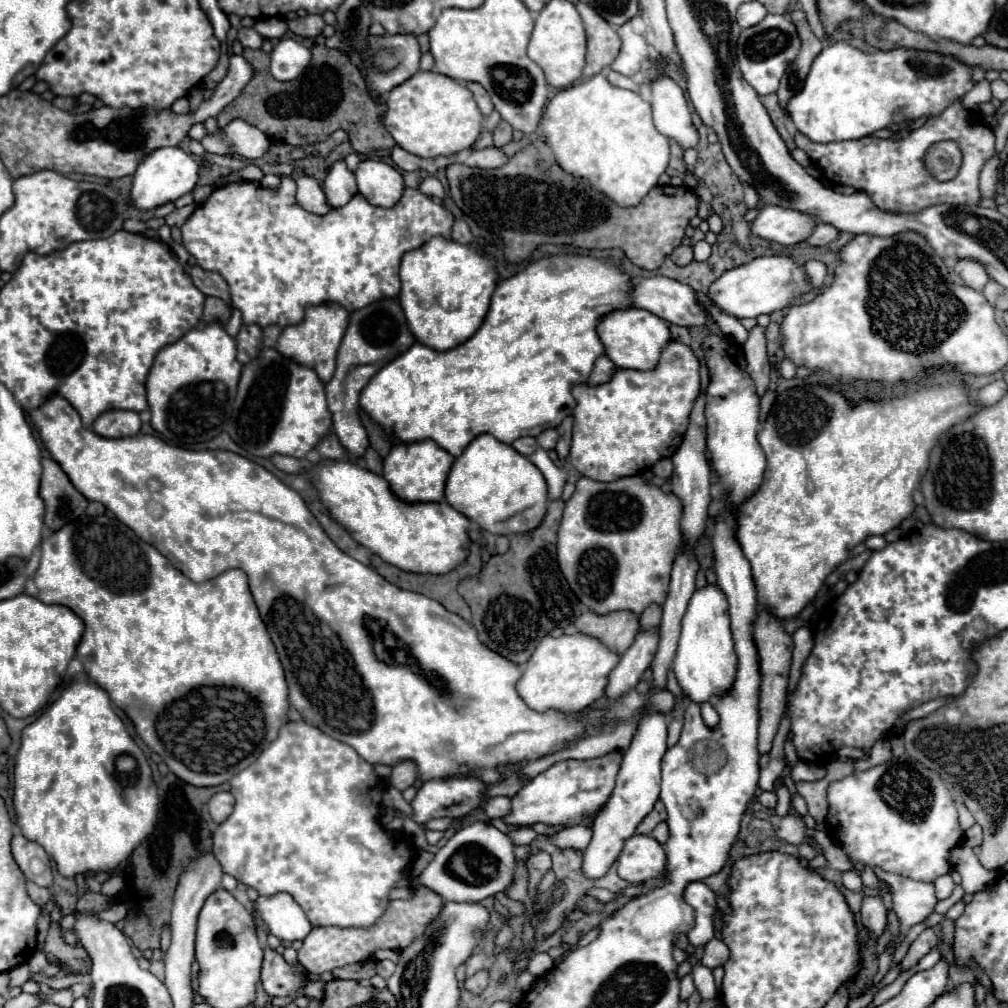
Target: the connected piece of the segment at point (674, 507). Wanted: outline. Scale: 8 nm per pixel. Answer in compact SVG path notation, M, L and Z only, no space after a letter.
M640 476L616 482L580 478L558 530L558 564L574 594L594 612L630 610L642 614L652 602L662 604L672 562L682 542L682 504Z

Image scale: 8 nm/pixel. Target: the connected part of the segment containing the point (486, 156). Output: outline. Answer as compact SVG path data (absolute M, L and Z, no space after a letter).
M488 146L482 150L472 150L464 164L474 166L474 168L500 168L506 162L508 162L508 156L500 148Z

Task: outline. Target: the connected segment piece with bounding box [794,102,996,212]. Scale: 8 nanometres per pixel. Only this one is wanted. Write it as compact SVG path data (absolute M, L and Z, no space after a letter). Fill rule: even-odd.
M954 102L948 106L940 116L928 118L928 122L908 132L900 140L884 140L876 136L866 136L860 140L850 142L828 142L828 144L816 144L808 140L804 134L796 132L794 142L800 150L804 150L810 160L820 168L824 176L830 182L846 184L856 190L868 192L868 196L874 200L874 204L888 212L920 212L926 206L934 204L978 204L980 190L978 190L978 176L982 166L996 154L994 150L994 134L982 126L970 120L974 116L970 110L962 108L960 102ZM940 140L954 140L958 142L964 162L954 180L938 182L930 176L930 172L924 168L924 154L926 150Z

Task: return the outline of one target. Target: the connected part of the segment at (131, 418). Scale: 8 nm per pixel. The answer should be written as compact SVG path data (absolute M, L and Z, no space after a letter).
M108 410L94 420L92 430L106 438L136 436L140 432L140 416L132 410Z

